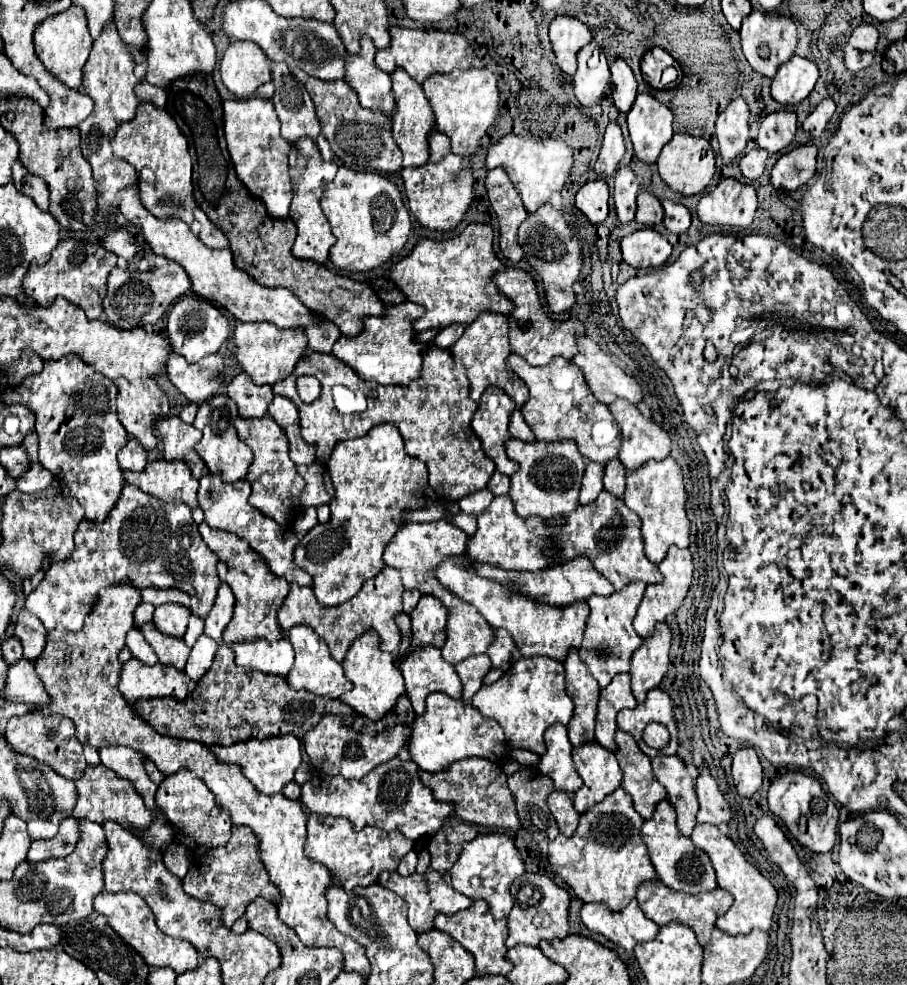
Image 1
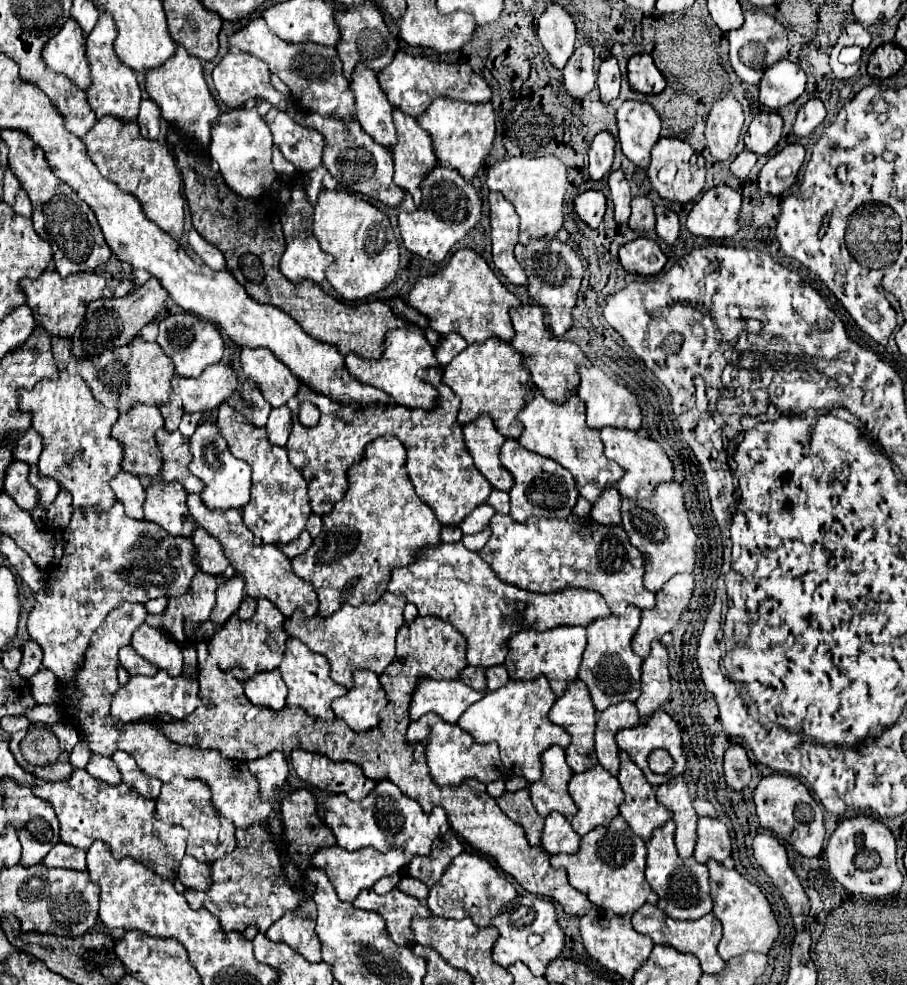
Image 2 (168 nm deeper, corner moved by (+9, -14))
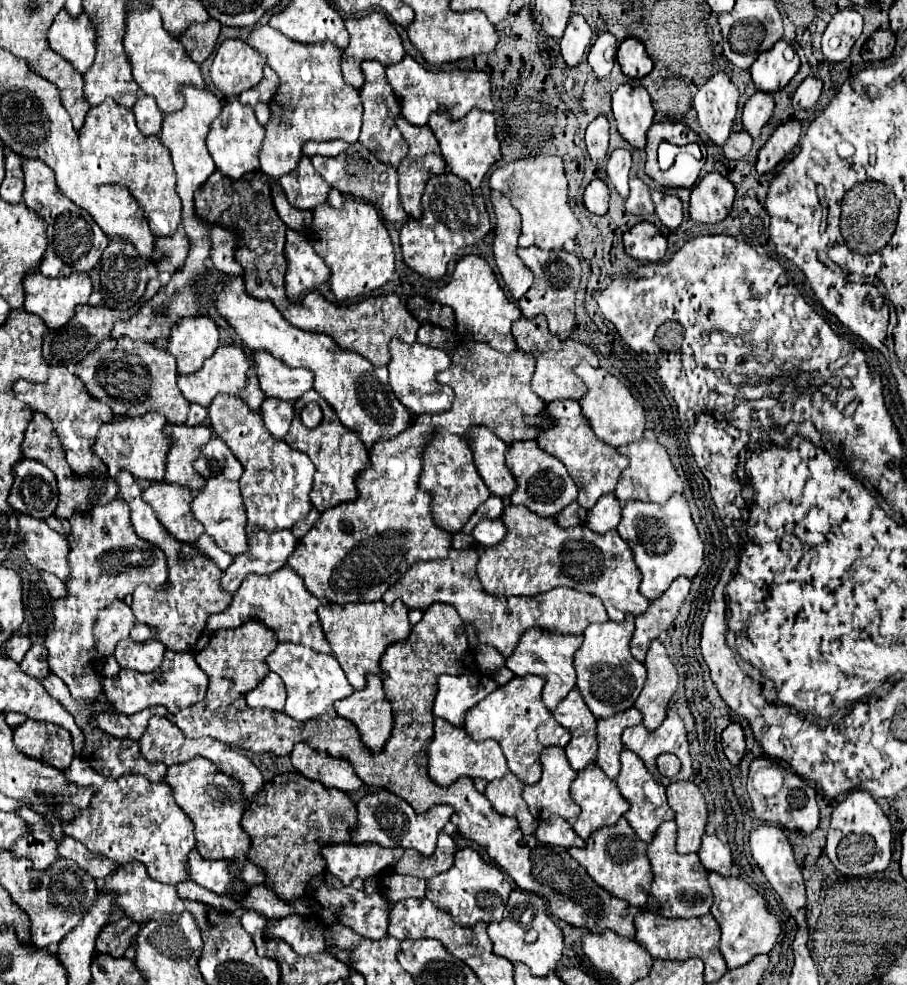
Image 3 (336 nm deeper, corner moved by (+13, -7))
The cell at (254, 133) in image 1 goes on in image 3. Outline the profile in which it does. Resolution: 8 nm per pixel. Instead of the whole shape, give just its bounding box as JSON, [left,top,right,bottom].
[207,101,265,179]

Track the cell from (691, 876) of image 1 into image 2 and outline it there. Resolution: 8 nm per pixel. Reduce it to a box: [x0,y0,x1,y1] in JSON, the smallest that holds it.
[645,820,713,920]

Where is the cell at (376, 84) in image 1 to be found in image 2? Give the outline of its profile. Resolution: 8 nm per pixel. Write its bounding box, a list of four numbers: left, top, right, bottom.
[351,64,397,148]

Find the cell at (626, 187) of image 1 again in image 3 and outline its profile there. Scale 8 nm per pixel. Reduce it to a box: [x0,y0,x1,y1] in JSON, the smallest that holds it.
[607,149,631,199]

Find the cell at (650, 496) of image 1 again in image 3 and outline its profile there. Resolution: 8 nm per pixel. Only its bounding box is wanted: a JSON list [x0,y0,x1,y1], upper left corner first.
[617,493,703,599]

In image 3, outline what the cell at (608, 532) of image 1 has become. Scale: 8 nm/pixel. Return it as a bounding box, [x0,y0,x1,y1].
[477,505,651,621]

